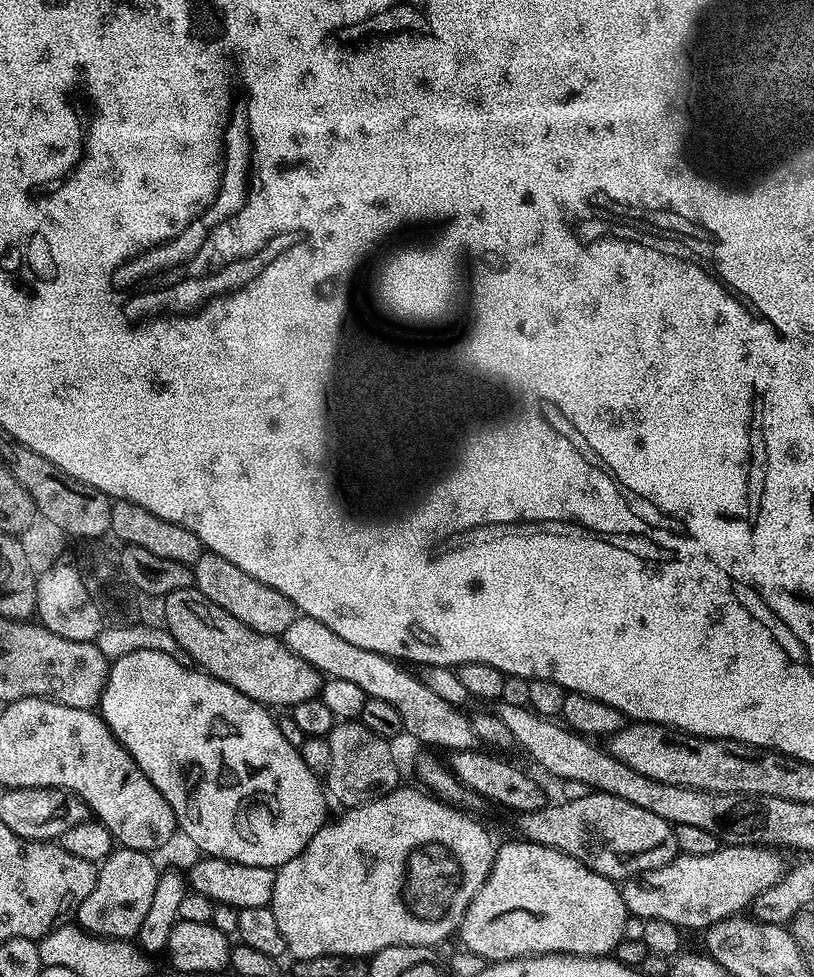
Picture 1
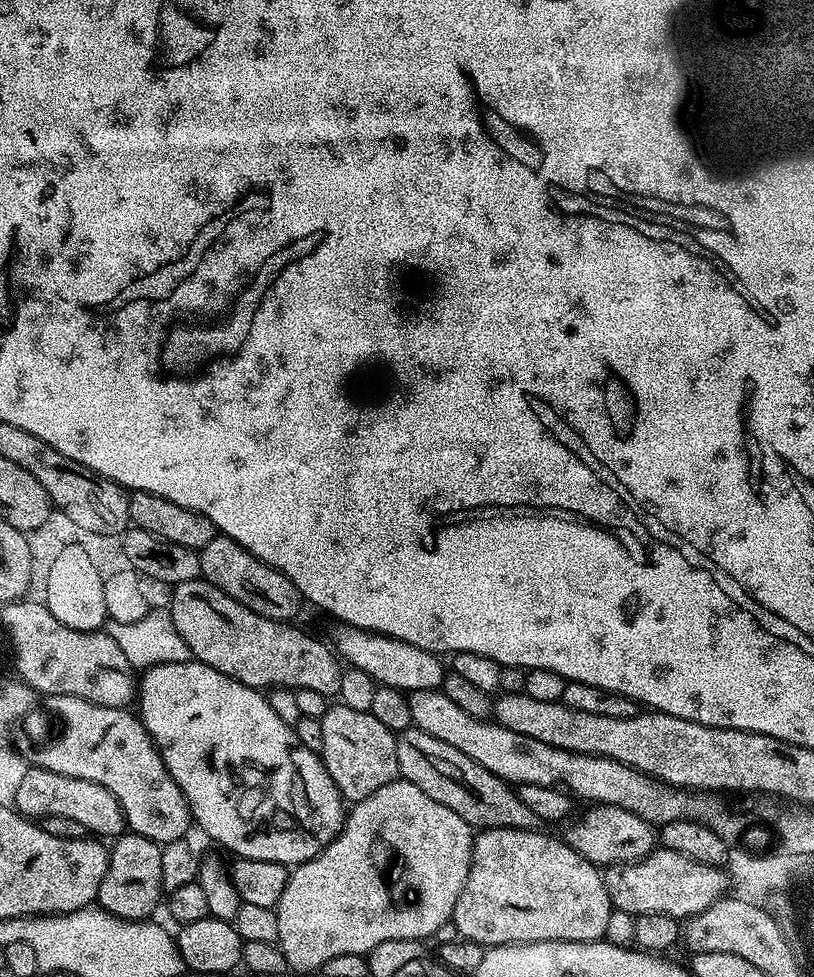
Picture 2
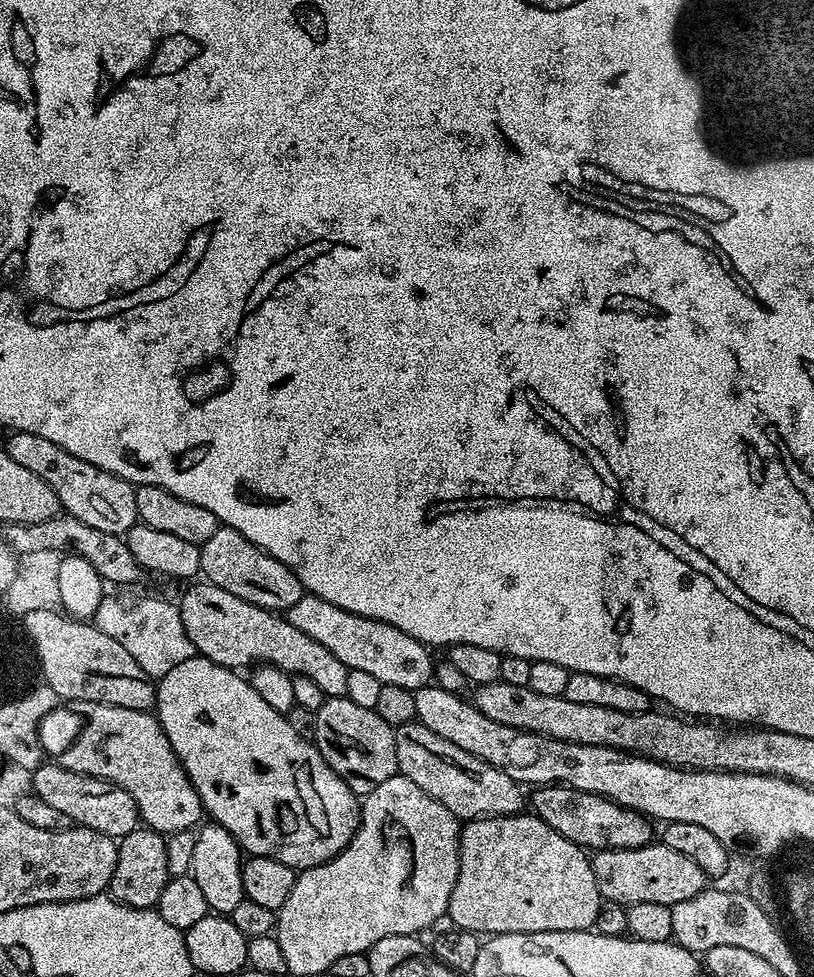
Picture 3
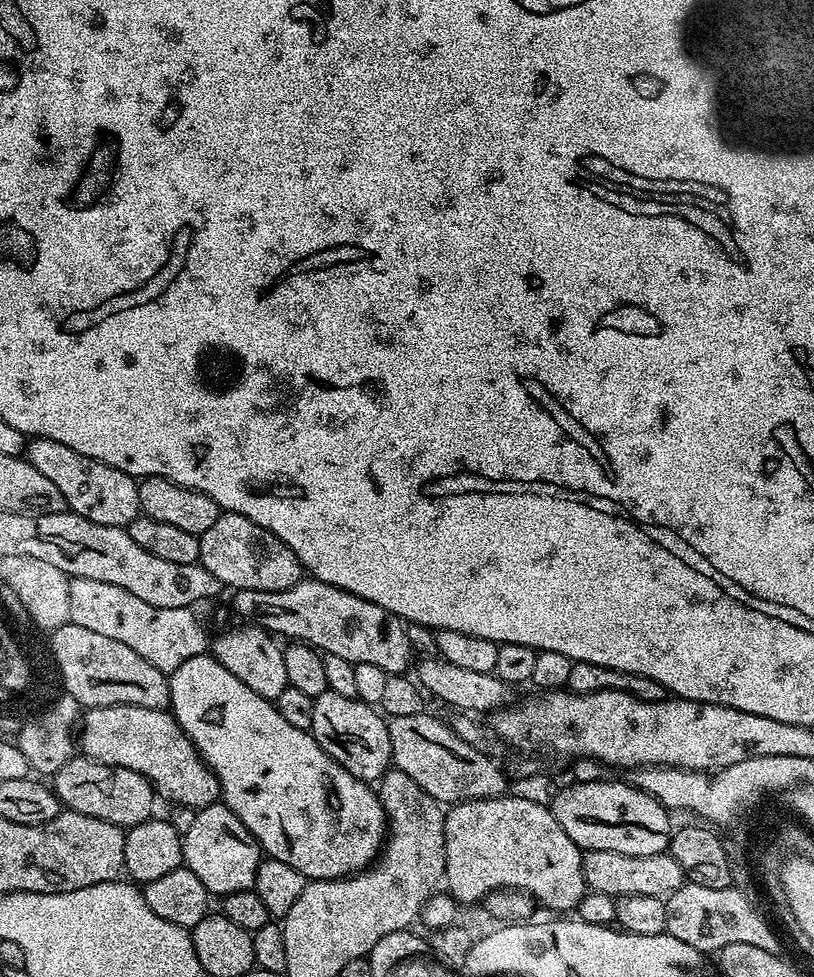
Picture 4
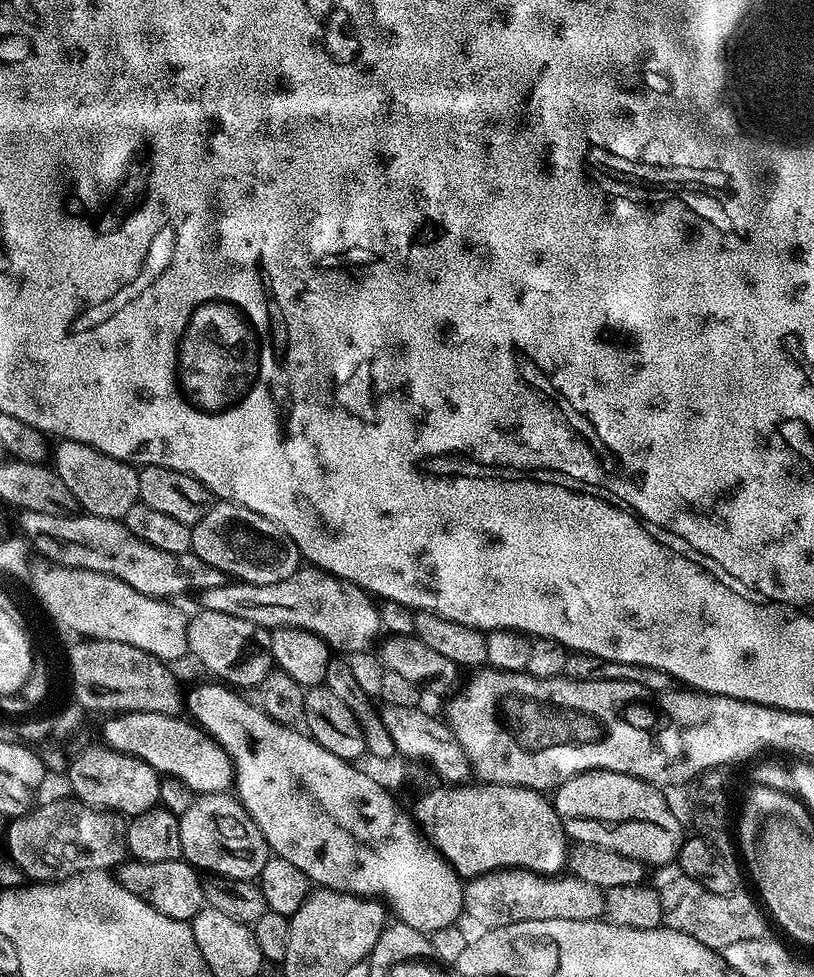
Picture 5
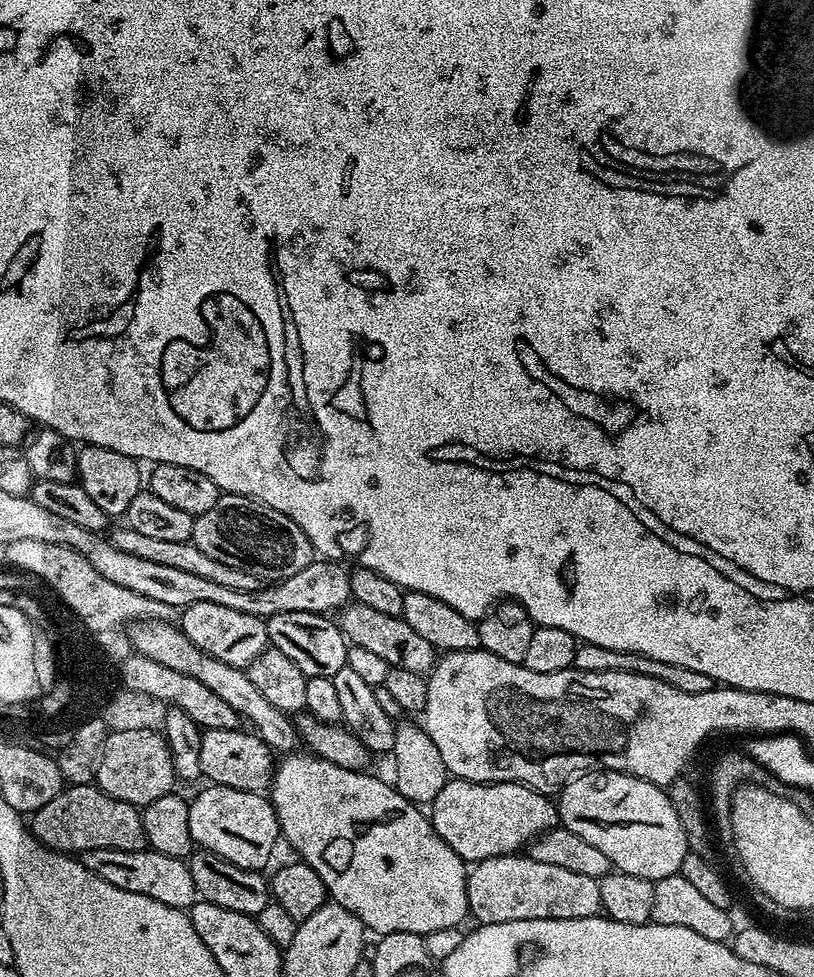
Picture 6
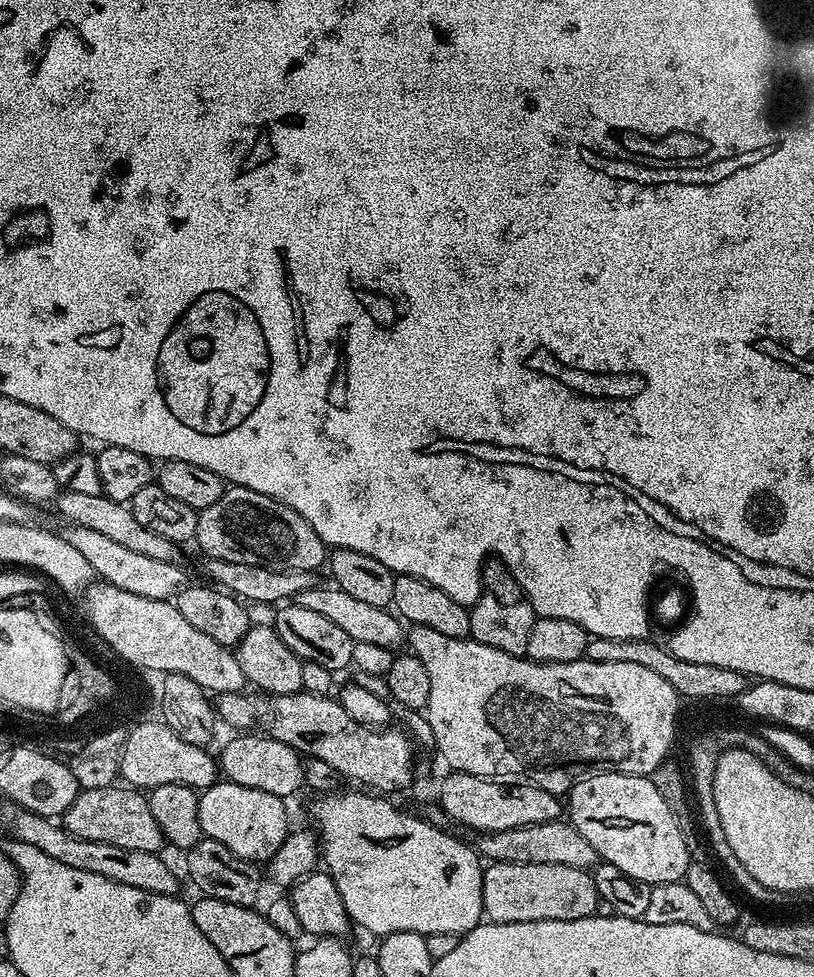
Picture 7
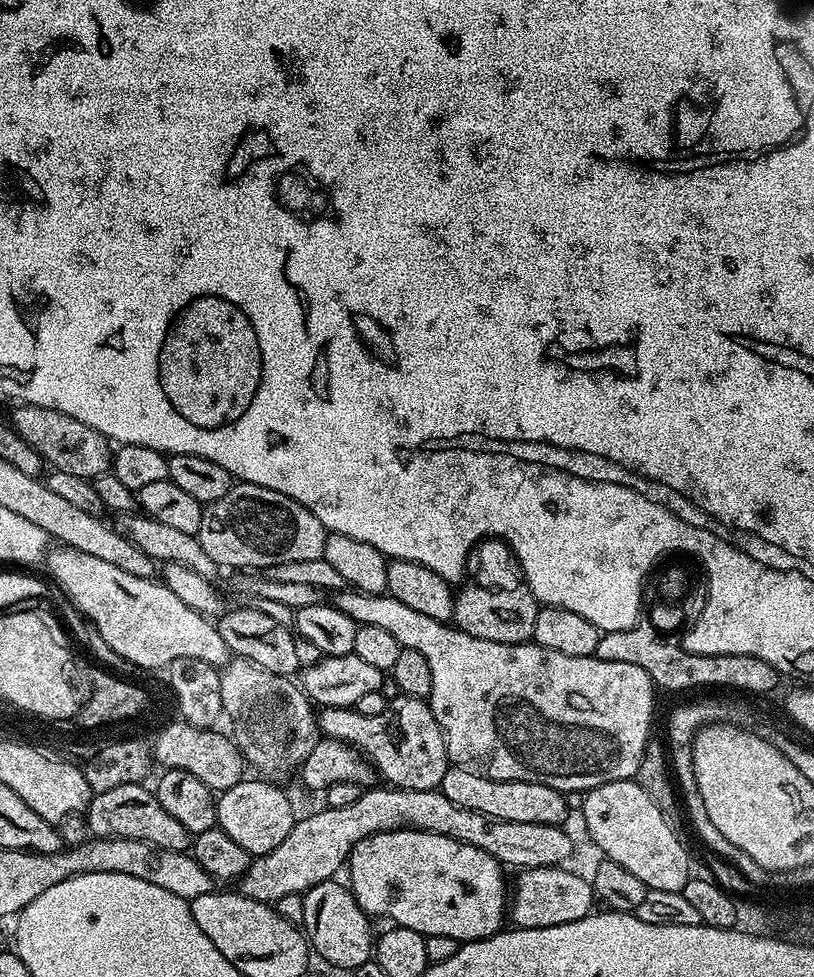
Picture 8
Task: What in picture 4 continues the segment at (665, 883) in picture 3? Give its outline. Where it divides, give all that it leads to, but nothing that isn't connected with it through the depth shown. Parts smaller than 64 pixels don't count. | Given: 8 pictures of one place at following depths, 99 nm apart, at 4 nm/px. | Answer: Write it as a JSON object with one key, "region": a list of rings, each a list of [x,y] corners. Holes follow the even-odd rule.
{"region":[[[587,850],[582,855],[582,874],[589,893],[610,895],[654,894],[665,898],[686,882],[682,866],[674,862],[671,854],[659,852],[649,856],[614,854],[614,850]]]}

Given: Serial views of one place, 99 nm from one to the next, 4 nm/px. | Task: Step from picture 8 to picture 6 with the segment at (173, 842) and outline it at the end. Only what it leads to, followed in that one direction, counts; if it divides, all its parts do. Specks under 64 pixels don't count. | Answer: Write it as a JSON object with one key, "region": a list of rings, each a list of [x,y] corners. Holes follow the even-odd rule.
{"region":[[[95,783],[73,784],[65,787],[53,800],[46,802],[30,816],[32,835],[47,848],[65,854],[83,854],[90,850],[130,850],[143,852],[146,848],[144,839],[144,818],[141,809],[125,800],[110,798]]]}

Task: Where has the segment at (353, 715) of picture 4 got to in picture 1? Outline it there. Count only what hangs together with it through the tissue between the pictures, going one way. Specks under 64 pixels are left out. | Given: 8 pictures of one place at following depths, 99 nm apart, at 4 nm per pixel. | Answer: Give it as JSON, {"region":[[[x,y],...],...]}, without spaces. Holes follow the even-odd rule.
{"region":[[[359,720],[337,722],[328,733],[330,746],[330,768],[326,773],[326,788],[331,799],[344,804],[345,809],[357,808],[371,800],[377,800],[392,792],[401,783],[400,768],[396,765],[393,745],[383,740]],[[328,779],[328,780],[327,780]],[[336,799],[336,800],[335,800]]]}

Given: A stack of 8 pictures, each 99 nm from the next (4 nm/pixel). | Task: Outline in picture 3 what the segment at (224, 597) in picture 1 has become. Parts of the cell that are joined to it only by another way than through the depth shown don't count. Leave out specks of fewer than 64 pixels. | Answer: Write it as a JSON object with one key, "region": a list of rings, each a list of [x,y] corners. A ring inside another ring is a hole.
{"region":[[[220,527],[205,544],[200,545],[200,557],[200,570],[207,583],[222,586],[222,590],[230,590],[230,594],[237,598],[259,608],[267,608],[269,612],[287,613],[294,606],[294,602],[306,595],[298,574],[294,574],[290,566],[278,562],[278,558],[254,546],[254,542],[250,542],[233,528]]]}

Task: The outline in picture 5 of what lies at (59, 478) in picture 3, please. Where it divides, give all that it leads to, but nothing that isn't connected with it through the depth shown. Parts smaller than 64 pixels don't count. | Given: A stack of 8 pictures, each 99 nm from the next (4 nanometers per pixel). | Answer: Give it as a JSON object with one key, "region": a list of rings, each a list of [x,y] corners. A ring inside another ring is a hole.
{"region":[[[60,440],[54,448],[54,470],[62,482],[66,482],[66,490],[74,494],[81,509],[89,516],[110,518],[123,521],[126,510],[138,503],[138,471],[126,460],[110,458],[110,454],[102,454],[102,450],[94,450],[94,446],[86,446],[86,442]]]}

